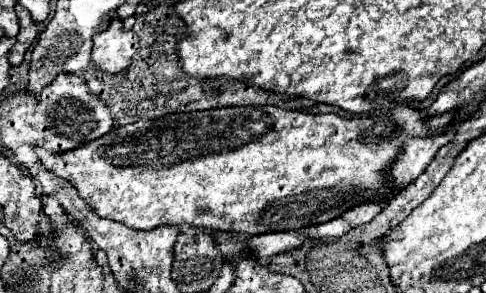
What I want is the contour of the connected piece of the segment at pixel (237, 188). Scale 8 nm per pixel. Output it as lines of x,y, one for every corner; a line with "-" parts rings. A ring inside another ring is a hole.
402,104
400,108
392,108
390,112
382,112
378,116
364,116
364,118
342,118
336,114
304,114
298,110
282,110
278,106
276,106
276,110
272,110
272,106
238,106
238,108
216,108
216,110
200,110
200,112
186,112
186,114
166,114
162,118
154,118
154,120
138,120
138,122
132,122
126,126
116,126
106,136
102,136
94,142
88,142
76,150
54,156
54,154
48,154
44,148
36,148
36,154
40,156
42,164
50,172
68,180
78,190
80,198
84,198
98,216
112,218
116,222
126,224
128,228
148,230
148,228
162,226
162,224
176,224
176,226
190,224
190,226
198,226
198,228
232,230
232,232
238,232
244,236
258,236
262,232
300,230
304,226
322,224
332,218
338,218
340,214
344,214
344,210
350,210
352,206
358,206
360,202
380,200
386,204
390,198
394,198
398,194
396,186
392,184
390,176
386,176
386,174
392,168
392,164
396,162
396,156
400,152
404,138
410,138
410,136
422,138
422,136
442,134
444,130
448,130
454,124
454,118
456,118
456,108
452,112
446,112
440,116
428,116
426,112
420,112
418,108
412,108
408,104

